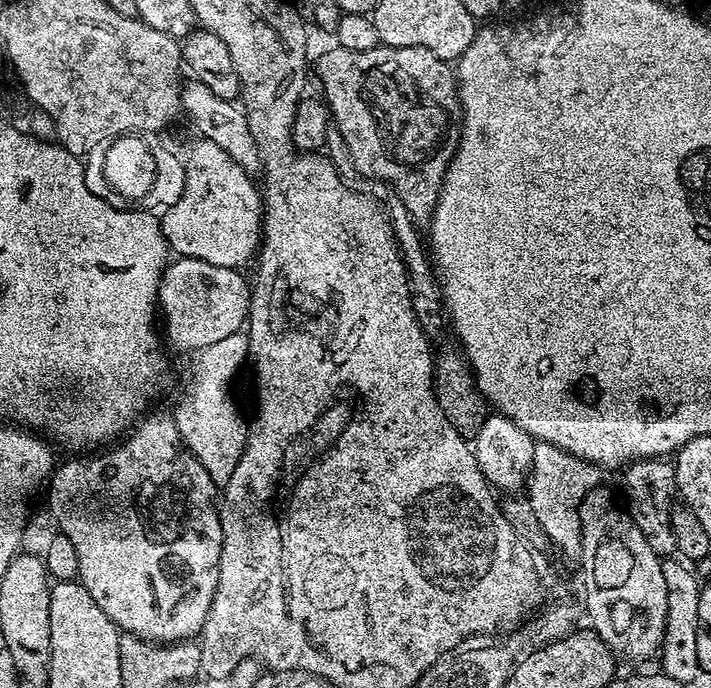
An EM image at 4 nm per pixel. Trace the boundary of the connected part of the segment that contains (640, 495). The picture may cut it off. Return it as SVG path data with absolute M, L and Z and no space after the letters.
M668 458L634 460L623 469L622 475L624 475L624 492L628 495L626 511L628 517L636 523L636 530L642 534L642 538L646 538L650 550L654 550L657 556L675 557L677 551L674 530L670 526L670 514L678 496L675 463Z

